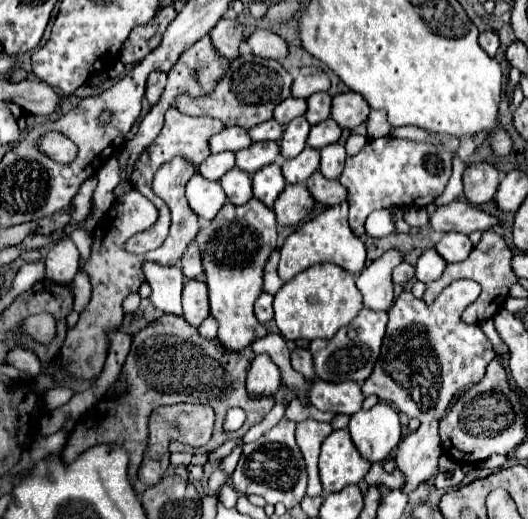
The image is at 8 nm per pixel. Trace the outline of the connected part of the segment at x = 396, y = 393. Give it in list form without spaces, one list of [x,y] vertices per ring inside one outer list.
[[[476,281],[450,283],[434,303],[424,303],[410,291],[404,291],[388,311],[388,329],[382,343],[380,359],[372,375],[364,381],[364,395],[378,395],[380,401],[392,403],[408,417],[420,419],[420,427],[404,437],[398,445],[396,465],[406,475],[404,491],[410,493],[422,481],[436,477],[438,457],[442,453],[438,437],[438,421],[446,413],[456,391],[476,385],[486,371],[486,365],[496,357],[496,351],[478,325],[462,321],[464,309],[480,295]]]

